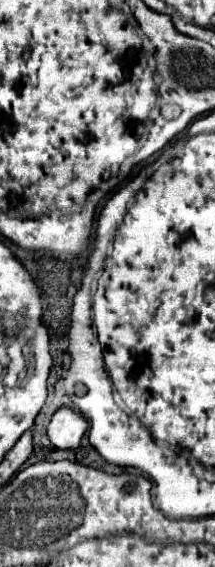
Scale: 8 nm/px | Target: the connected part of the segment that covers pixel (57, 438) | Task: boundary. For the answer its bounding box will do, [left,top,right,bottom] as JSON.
[48,407,88,449]

